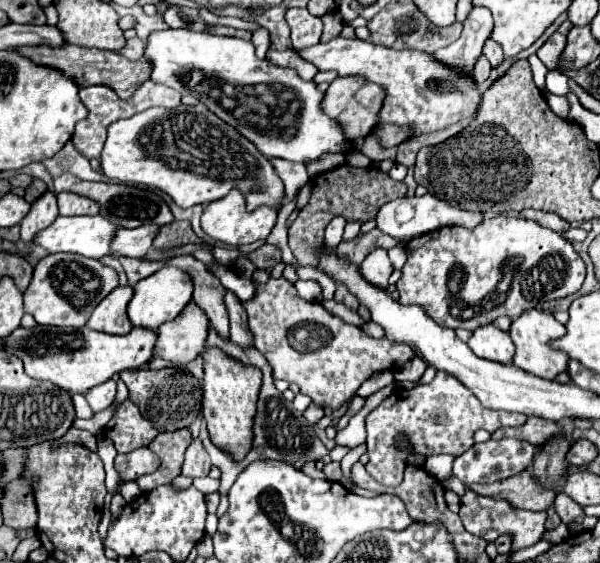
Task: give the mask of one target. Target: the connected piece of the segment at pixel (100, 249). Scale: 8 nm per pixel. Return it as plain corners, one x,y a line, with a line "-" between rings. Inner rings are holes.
59,216
49,228
35,234
35,244
47,252
73,252
87,258
111,254
109,242
115,226
103,216

